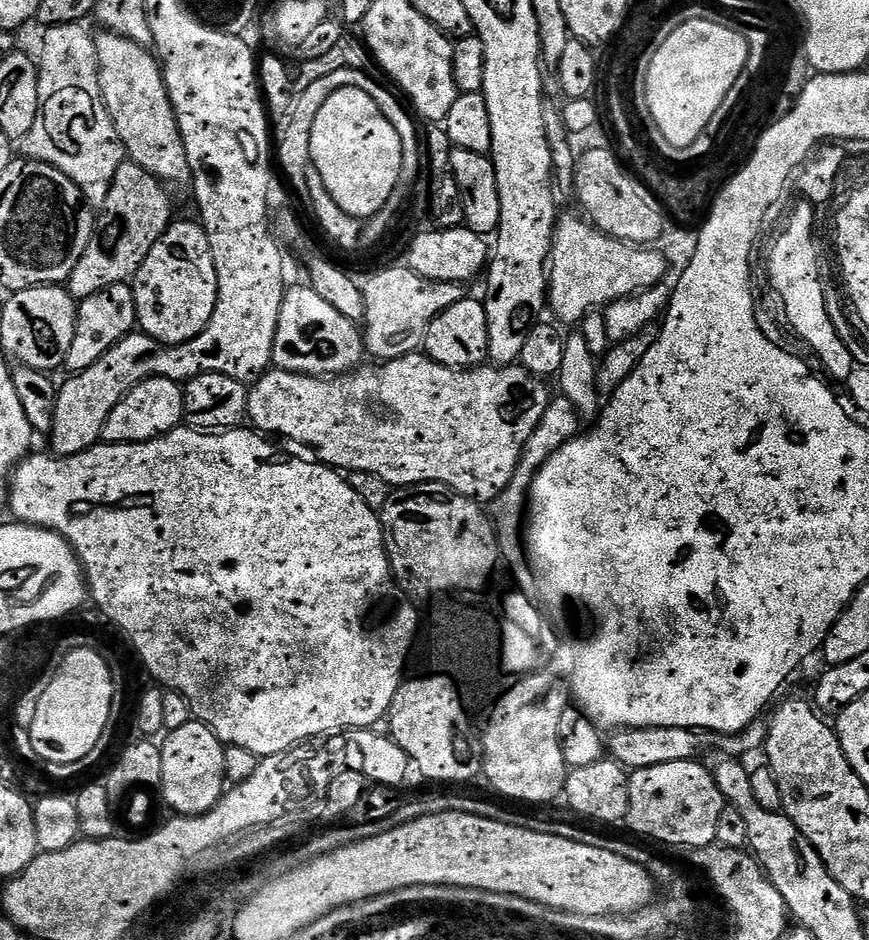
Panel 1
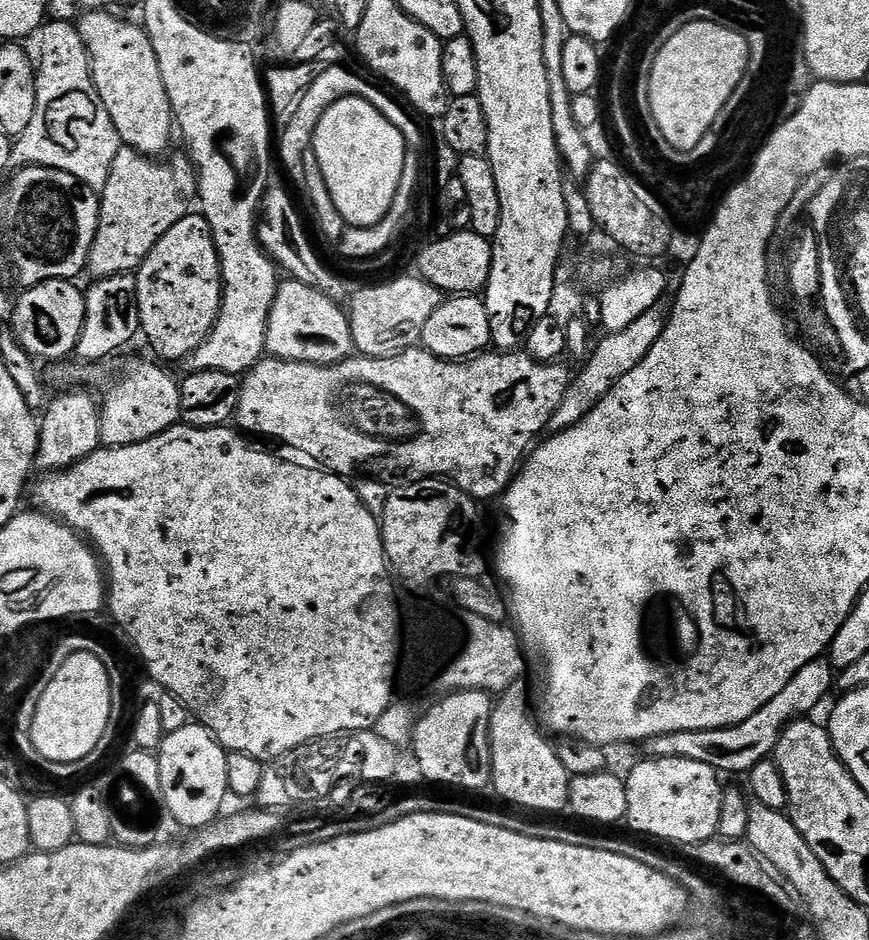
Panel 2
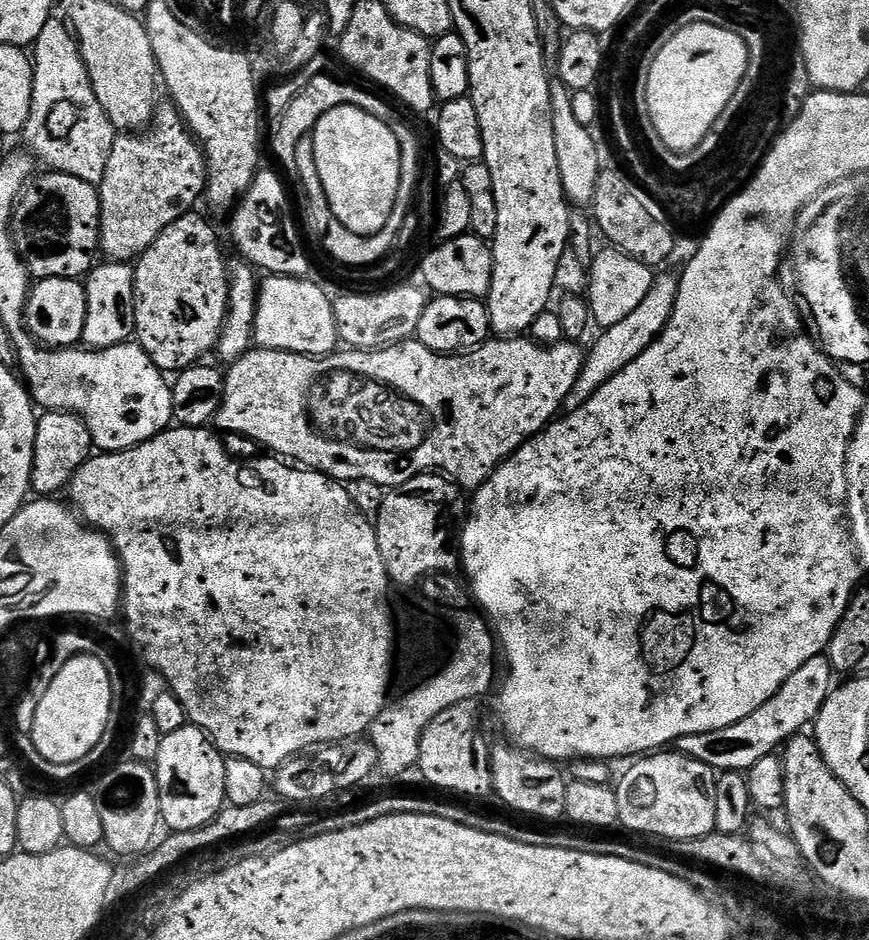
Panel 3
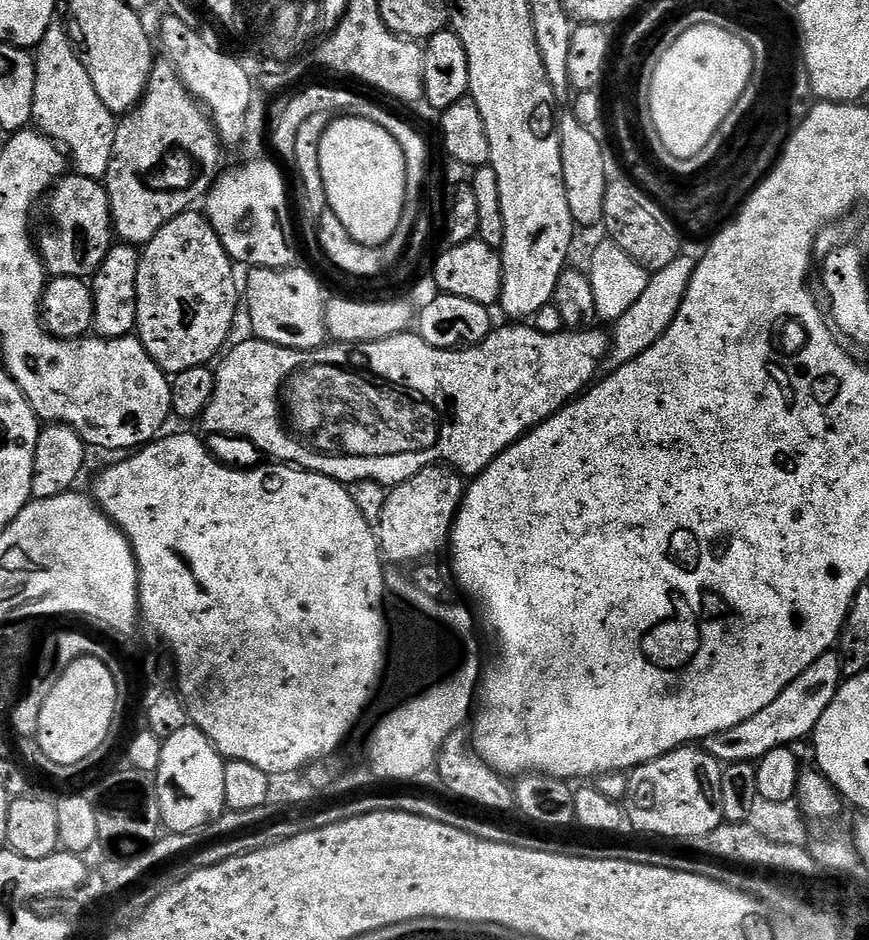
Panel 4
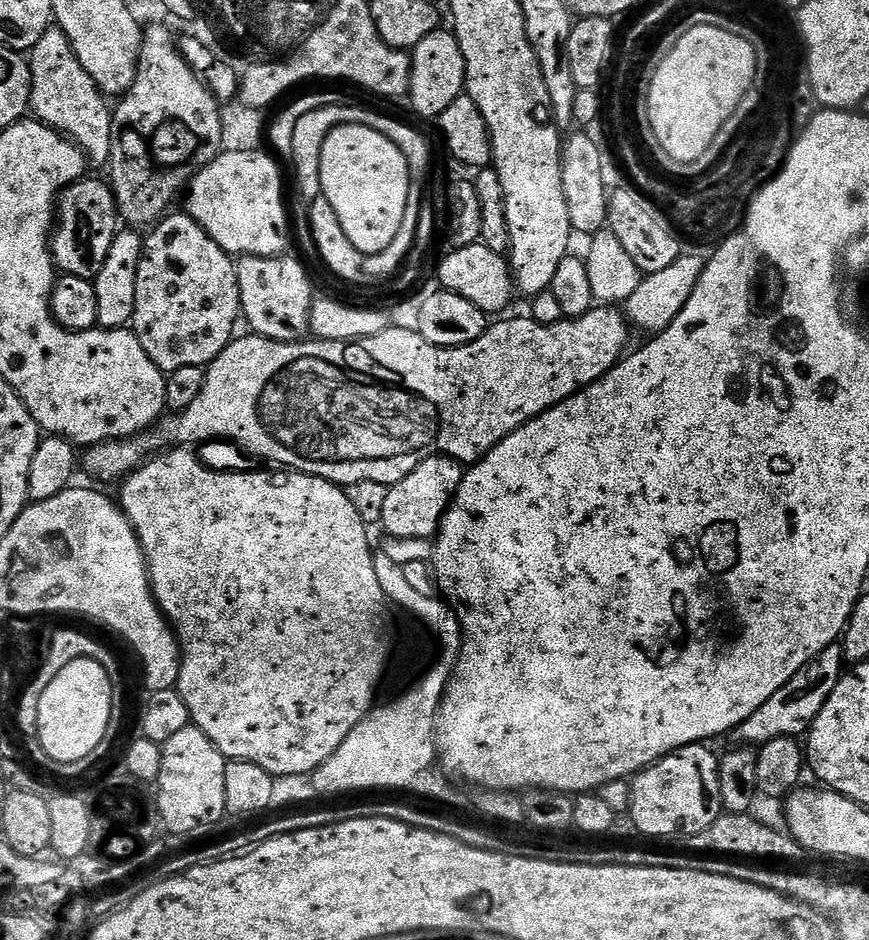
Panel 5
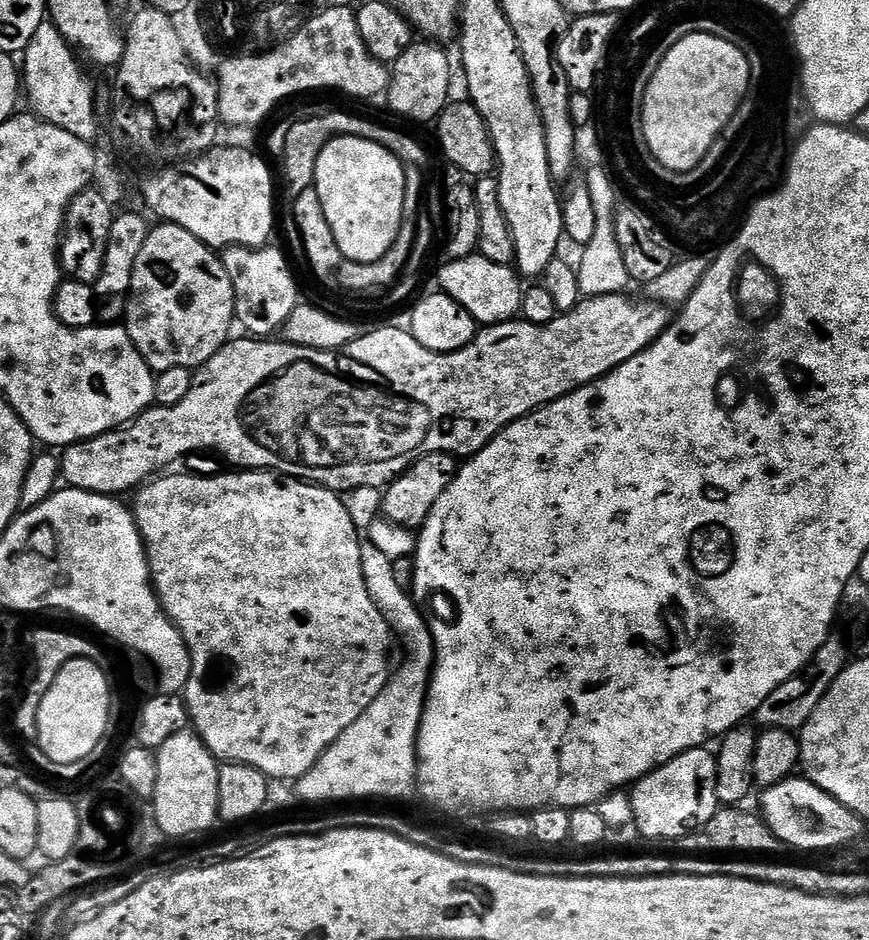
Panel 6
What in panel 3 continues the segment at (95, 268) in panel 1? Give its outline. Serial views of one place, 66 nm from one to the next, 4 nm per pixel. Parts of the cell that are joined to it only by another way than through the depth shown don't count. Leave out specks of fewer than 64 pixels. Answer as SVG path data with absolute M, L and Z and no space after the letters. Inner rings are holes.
M157 107L155 116L147 128L135 134L117 135L106 162L106 174L98 185L100 193L100 252L108 260L135 261L158 234L166 230L178 218L189 215L192 208L205 195L208 187L208 159L199 140L193 136L184 123L184 117L175 107Z

